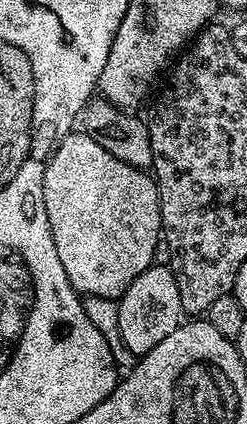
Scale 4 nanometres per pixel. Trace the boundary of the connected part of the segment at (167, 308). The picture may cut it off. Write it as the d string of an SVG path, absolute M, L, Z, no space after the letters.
M154 265L143 273L139 273L139 277L135 277L135 281L131 281L129 288L122 293L117 308L119 309L119 337L122 337L128 351L135 357L150 352L156 345L159 345L160 341L163 341L163 338L175 333L175 329L180 327L183 322L183 312L179 301L179 285L168 266Z

